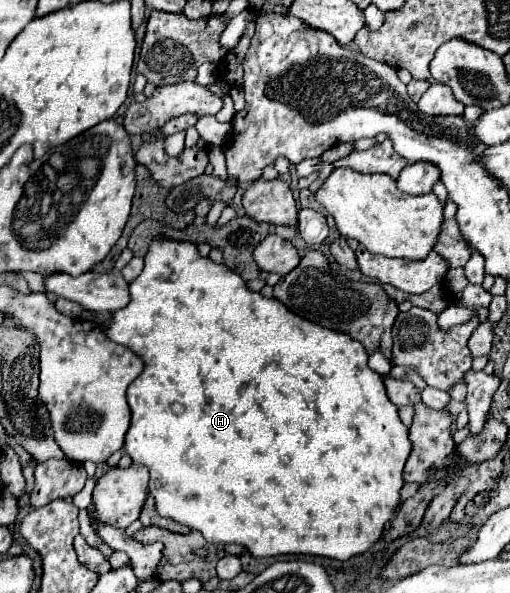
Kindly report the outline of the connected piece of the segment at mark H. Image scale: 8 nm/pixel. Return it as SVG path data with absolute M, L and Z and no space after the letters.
M168 237L152 239L144 257L144 269L130 283L130 303L112 313L104 323L104 333L110 341L130 347L130 351L144 361L142 373L128 387L132 421L124 449L136 465L148 467L156 513L200 531L208 543L246 545L254 557L304 553L346 561L352 555L364 553L382 535L384 523L394 517L400 503L400 489L404 485L402 469L410 455L410 439L406 425L398 417L398 409L390 405L390 399L386 397L382 377L366 365L368 355L362 349L362 343L354 341L346 333L338 333L298 317L280 305L278 299L268 299L250 291L238 273L228 269L224 263L214 263L210 257L202 257L194 243L174 241Z

